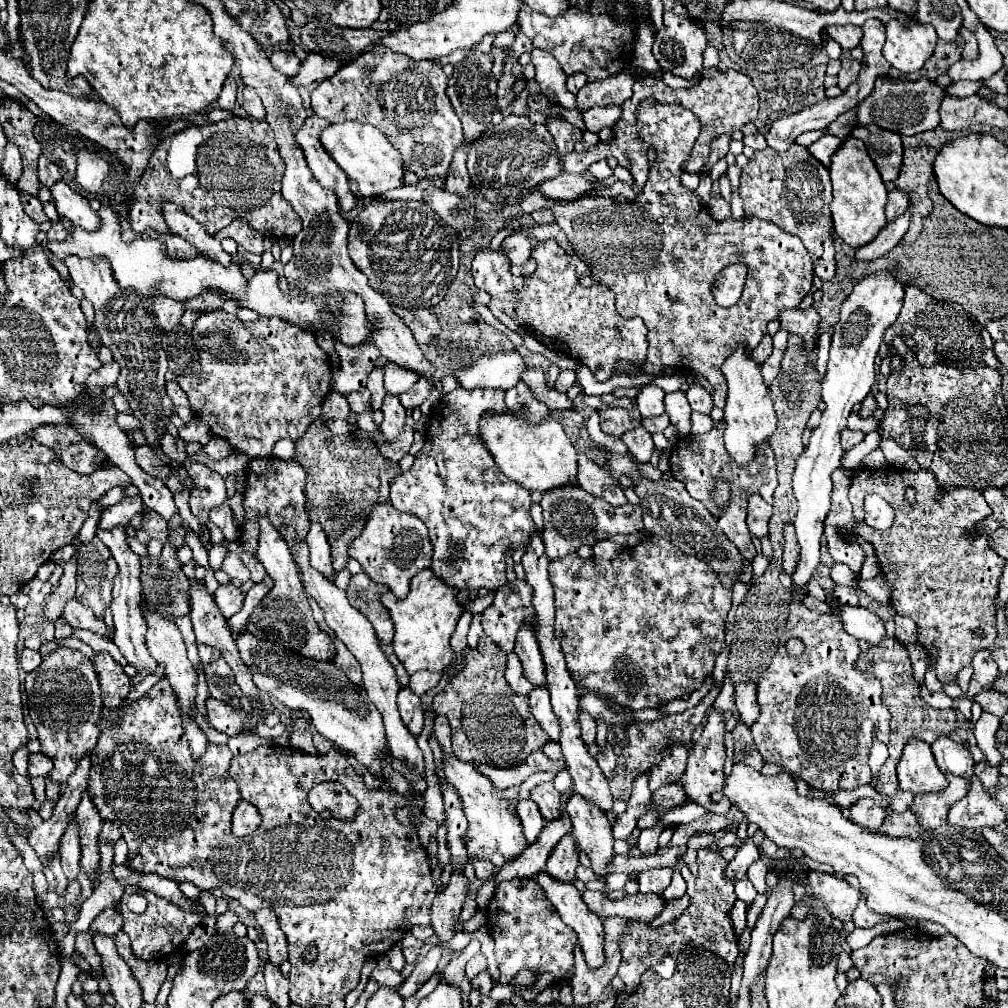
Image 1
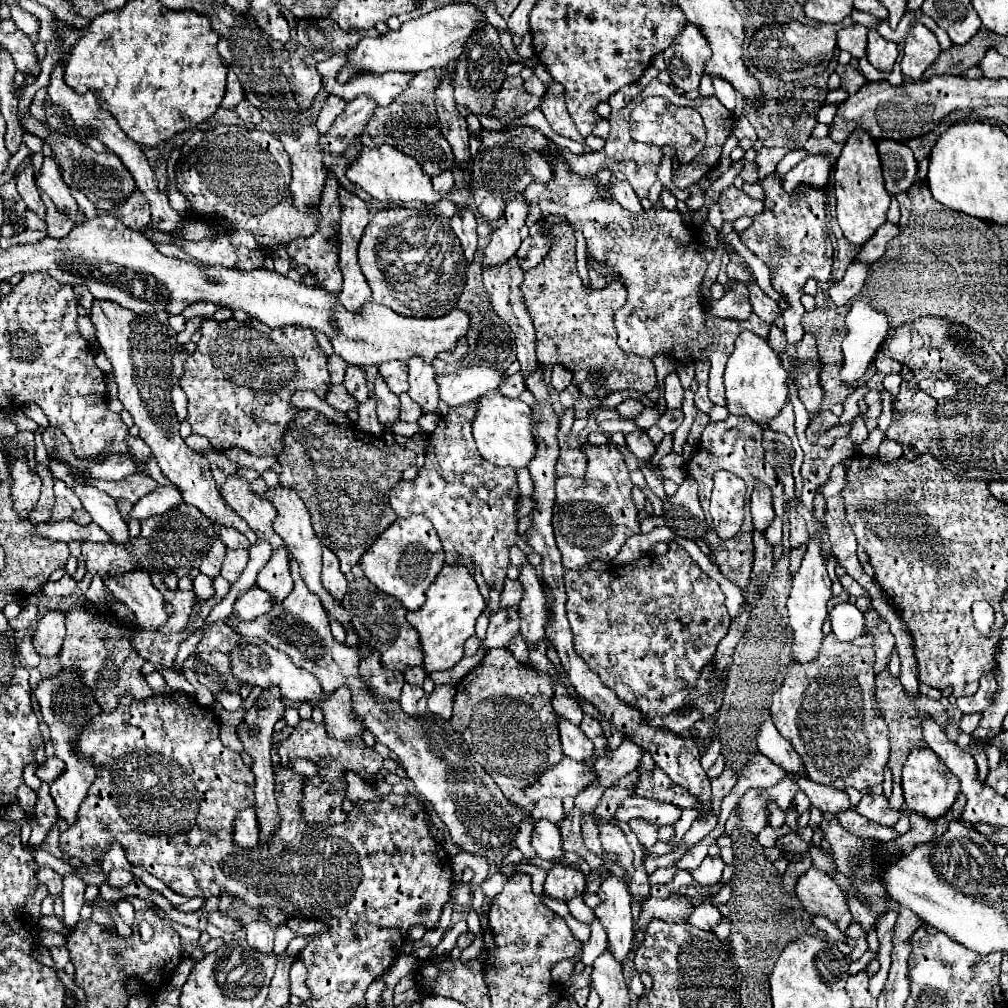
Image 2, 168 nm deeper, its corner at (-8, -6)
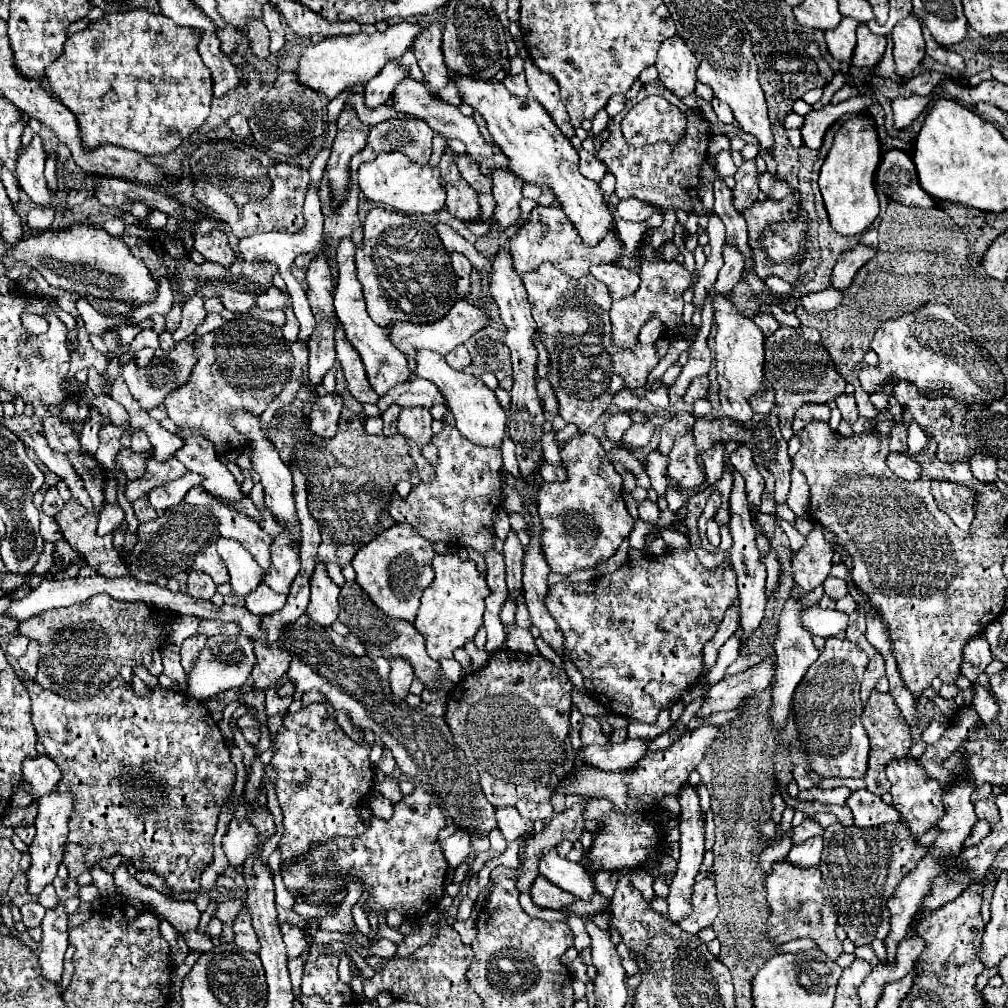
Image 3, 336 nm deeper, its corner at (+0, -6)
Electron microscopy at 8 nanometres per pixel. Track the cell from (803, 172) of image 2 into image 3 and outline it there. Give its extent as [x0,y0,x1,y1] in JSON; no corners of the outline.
[759,173,795,199]

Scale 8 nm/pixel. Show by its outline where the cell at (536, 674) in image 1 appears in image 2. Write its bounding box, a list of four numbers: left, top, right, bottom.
[519,563,545,645]

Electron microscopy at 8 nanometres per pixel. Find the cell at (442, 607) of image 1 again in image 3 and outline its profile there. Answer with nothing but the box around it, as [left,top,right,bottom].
[413,553,489,661]

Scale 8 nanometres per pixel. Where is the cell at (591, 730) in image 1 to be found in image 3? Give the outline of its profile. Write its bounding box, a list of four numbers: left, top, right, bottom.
[581,715,607,745]

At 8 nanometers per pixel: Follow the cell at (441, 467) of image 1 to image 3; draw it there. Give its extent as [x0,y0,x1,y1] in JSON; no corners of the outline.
[389,411,503,557]

